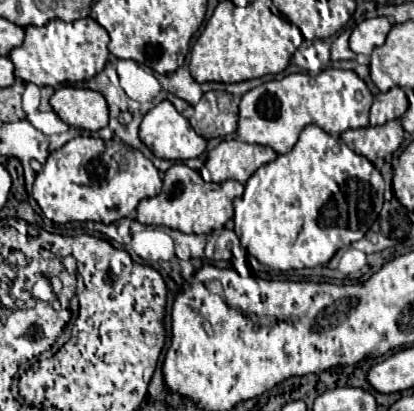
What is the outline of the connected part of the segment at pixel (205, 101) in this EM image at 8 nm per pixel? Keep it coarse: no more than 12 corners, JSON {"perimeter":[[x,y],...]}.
{"perimeter":[[211,90],[189,118],[203,138],[237,130],[237,108],[229,92]]}

